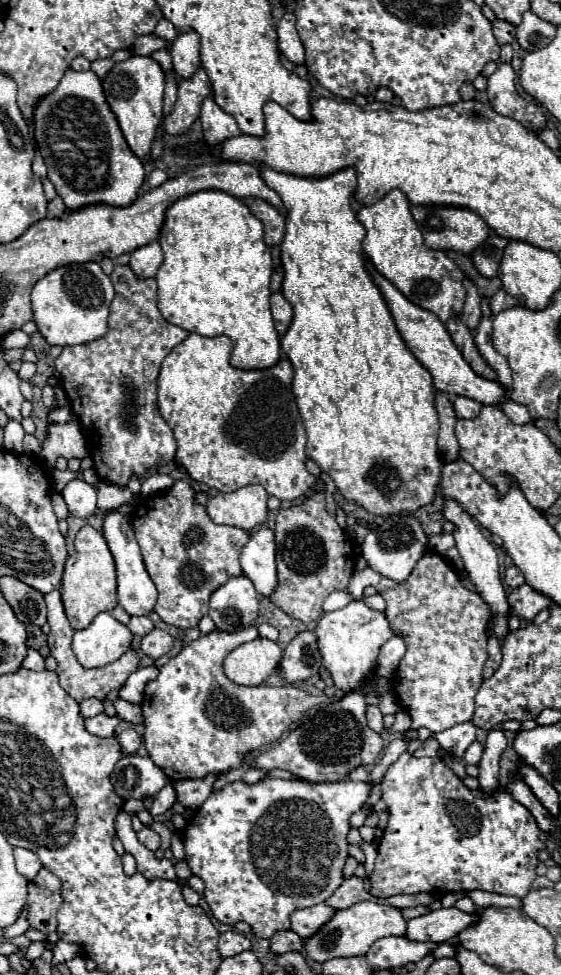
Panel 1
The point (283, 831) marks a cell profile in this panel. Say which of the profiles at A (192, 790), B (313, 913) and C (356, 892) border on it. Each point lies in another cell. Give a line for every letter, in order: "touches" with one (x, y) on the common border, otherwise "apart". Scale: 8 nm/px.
A: touches (204, 801)
B: touches (301, 908)
C: touches (334, 889)

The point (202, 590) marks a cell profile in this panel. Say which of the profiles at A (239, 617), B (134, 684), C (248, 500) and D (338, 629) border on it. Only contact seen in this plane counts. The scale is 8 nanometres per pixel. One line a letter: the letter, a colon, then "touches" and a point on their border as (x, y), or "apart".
A: touches (218, 587)
B: apart
C: touches (224, 524)
D: apart

